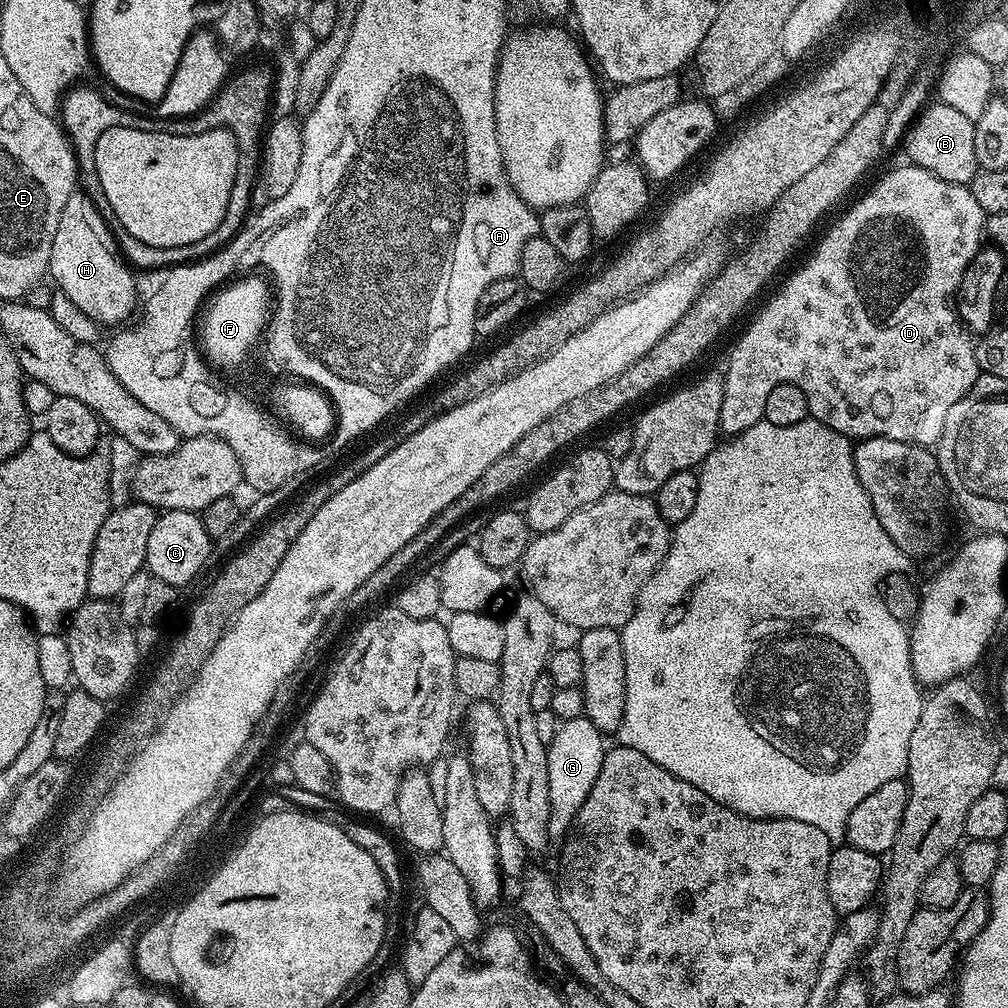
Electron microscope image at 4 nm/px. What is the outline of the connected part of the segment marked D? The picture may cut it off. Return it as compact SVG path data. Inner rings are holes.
M911 162L905 165L905 168L896 168L893 172L886 173L821 238L820 245L812 252L812 257L765 302L764 309L756 316L756 321L741 334L740 341L733 346L732 353L728 356L728 369L722 372L724 393L720 411L720 431L725 437L747 433L750 426L759 425L763 421L766 394L770 394L774 386L796 384L806 394L811 419L821 420L823 424L830 426L830 430L853 441L859 442L871 436L885 436L907 444L934 446L942 438L942 426L946 426L946 414L950 414L950 406L954 406L954 402L958 402L958 398L962 398L962 394L966 394L982 374L976 357L974 336L956 315L953 304L956 288L962 282L966 268L982 247L982 237L986 232L986 214L982 206L978 206L969 185L946 182Z

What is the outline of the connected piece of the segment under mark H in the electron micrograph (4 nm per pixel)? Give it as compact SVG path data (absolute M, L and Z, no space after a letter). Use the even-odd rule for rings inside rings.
M81 190L72 192L70 198L66 198L66 206L62 206L58 230L54 230L54 246L50 246L47 275L59 292L66 294L66 298L98 326L126 319L136 304L133 269L122 259L110 224Z

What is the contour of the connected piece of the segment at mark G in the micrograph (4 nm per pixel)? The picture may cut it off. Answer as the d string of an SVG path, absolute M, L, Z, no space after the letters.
M583 715L570 718L559 725L553 740L548 745L548 770L550 774L550 826L549 837L563 837L572 827L572 820L582 810L582 802L586 802L586 794L594 787L598 779L598 770L602 770L602 762L606 751L605 733L600 732Z

